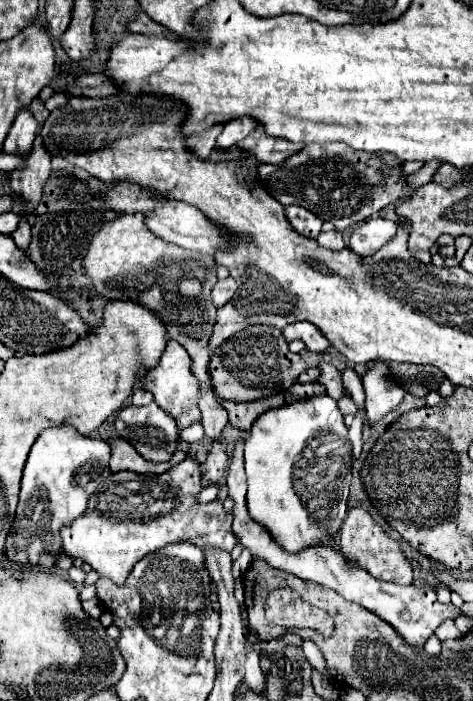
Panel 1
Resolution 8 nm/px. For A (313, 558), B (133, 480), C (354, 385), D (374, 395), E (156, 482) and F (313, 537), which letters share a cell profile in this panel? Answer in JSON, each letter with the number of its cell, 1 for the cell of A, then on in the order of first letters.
{"A":1,"B":2,"C":3,"D":4,"E":2,"F":5}

